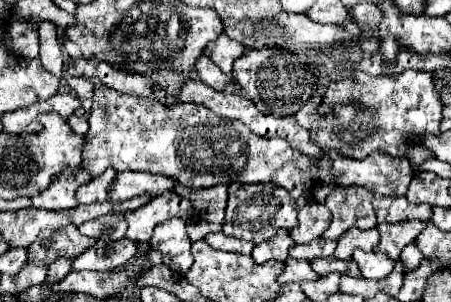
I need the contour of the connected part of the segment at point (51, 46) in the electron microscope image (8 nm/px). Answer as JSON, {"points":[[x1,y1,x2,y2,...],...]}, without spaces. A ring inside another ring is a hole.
{"points":[[26,18,32,22,38,22,38,36,40,36,40,62,42,66,52,72,56,78,64,76,64,56,62,48,58,44,56,24,50,20,38,20,38,18]]}

